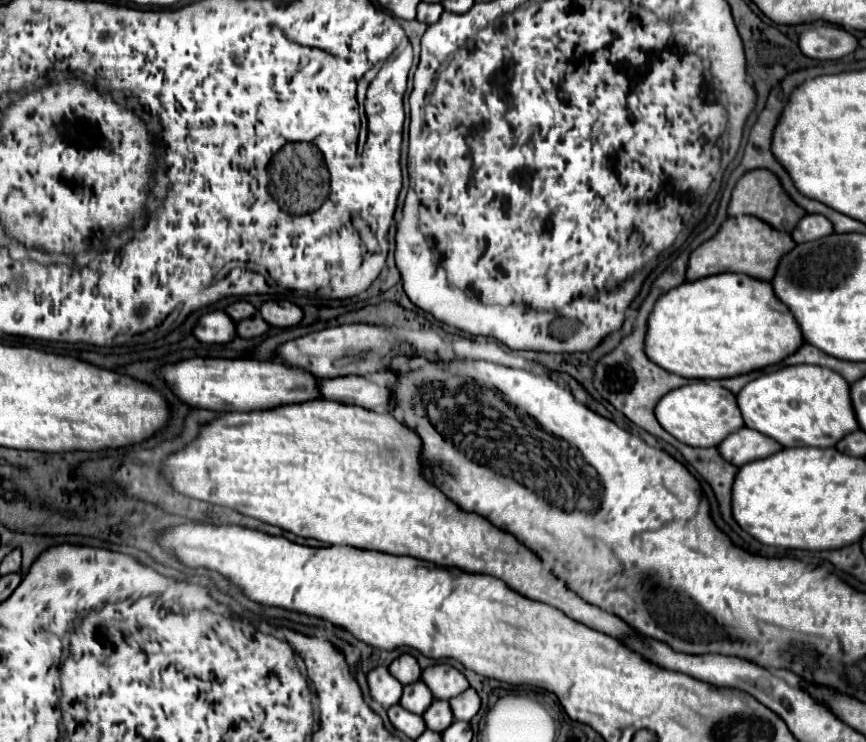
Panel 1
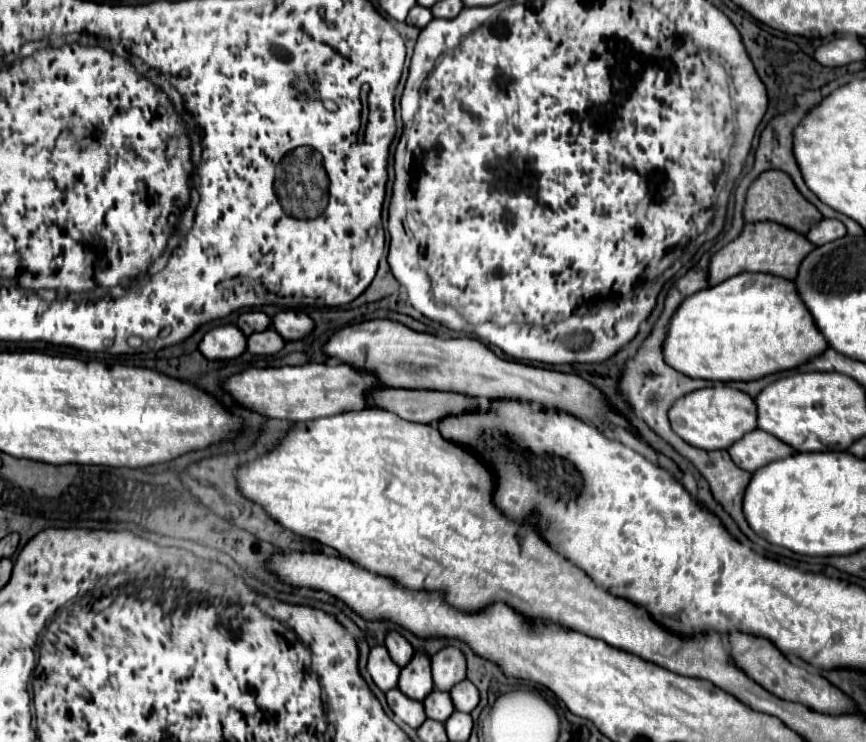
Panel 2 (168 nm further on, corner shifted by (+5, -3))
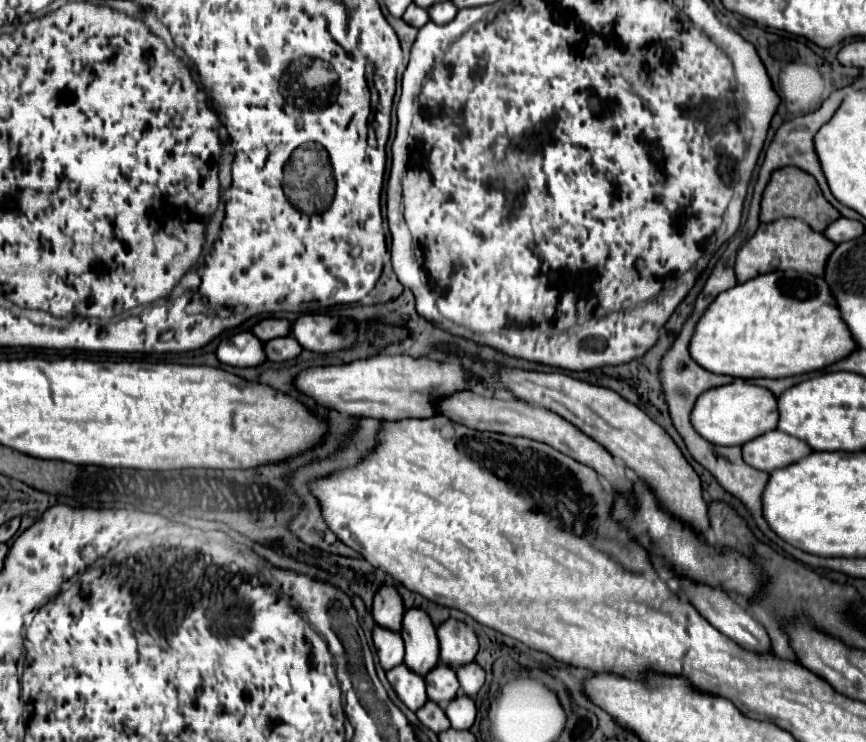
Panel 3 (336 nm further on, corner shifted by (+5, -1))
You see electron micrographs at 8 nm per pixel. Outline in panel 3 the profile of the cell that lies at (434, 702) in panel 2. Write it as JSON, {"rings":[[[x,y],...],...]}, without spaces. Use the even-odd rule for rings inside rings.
{"rings":[[[439,662],[425,676],[425,682],[427,682],[427,696],[441,706],[447,706],[447,702],[451,702],[459,692],[459,680],[455,676],[453,666],[447,666],[443,662]]]}

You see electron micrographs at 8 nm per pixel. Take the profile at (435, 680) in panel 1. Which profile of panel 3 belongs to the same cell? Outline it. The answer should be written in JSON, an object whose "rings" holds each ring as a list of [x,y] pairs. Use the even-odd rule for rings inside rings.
{"rings":[[[449,618],[437,628],[441,644],[441,662],[449,666],[461,666],[475,658],[479,650],[479,640],[475,630],[463,620]]]}

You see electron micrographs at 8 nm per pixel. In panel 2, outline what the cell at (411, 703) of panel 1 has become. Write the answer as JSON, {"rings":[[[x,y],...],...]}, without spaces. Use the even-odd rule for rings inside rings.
{"rings":[[[415,654],[411,660],[411,666],[403,668],[399,674],[399,690],[417,702],[423,702],[431,692],[433,692],[433,682],[431,682],[431,668],[429,668],[429,658],[425,654]]]}

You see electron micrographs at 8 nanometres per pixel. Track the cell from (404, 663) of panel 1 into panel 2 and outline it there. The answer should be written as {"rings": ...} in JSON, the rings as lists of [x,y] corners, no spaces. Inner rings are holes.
{"rings":[[[389,632],[387,634],[387,638],[385,638],[385,648],[389,650],[389,656],[391,656],[391,660],[399,666],[399,668],[405,668],[409,662],[411,662],[411,658],[413,658],[413,648],[411,648],[411,644],[401,636],[401,634],[397,634],[397,632]]]}

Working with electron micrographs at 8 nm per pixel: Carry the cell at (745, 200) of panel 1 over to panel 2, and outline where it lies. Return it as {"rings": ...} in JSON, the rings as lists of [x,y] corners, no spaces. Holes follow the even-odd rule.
{"rings":[[[767,170],[763,174],[759,174],[753,184],[747,190],[745,196],[745,208],[743,208],[743,218],[745,222],[759,222],[759,220],[771,220],[777,222],[781,226],[787,226],[799,234],[805,234],[815,222],[819,222],[823,216],[821,212],[809,204],[799,190],[795,188],[795,184],[791,182],[791,178],[781,172],[781,170]]]}

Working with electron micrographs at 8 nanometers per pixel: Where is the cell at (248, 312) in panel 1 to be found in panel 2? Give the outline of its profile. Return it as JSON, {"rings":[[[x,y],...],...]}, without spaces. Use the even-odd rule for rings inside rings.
{"rings":[[[243,312],[237,318],[237,326],[245,336],[253,334],[255,330],[267,330],[269,322],[271,322],[271,318],[265,312]]]}

